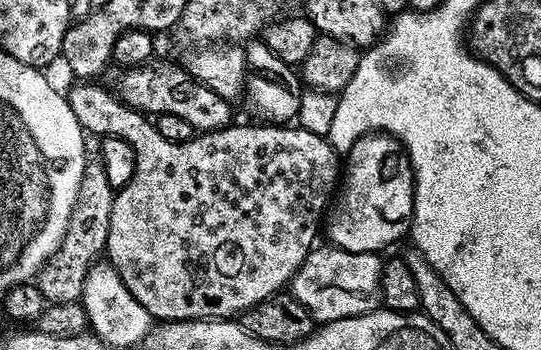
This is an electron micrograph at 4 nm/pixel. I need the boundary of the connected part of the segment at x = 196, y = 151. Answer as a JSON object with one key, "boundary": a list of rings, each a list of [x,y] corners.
{"boundary":[[[74,83],[70,93],[65,94],[66,101],[72,107],[72,115],[80,122],[98,120],[99,134],[108,137],[119,137],[128,142],[136,155],[136,171],[132,179],[114,194],[112,203],[112,219],[108,227],[108,239],[104,250],[105,256],[115,271],[119,273],[128,291],[142,304],[159,322],[178,320],[208,320],[210,318],[234,319],[253,309],[261,301],[269,301],[271,297],[281,294],[289,286],[286,278],[286,261],[299,261],[301,264],[315,246],[318,229],[325,218],[327,209],[337,192],[342,176],[342,159],[331,147],[325,136],[314,134],[308,127],[296,128],[286,123],[265,123],[266,125],[237,125],[231,123],[225,129],[214,129],[210,133],[199,132],[184,143],[176,143],[172,139],[164,139],[160,135],[157,124],[147,114],[133,109],[122,102],[121,97],[110,93],[102,86],[89,89],[89,84]]]}

